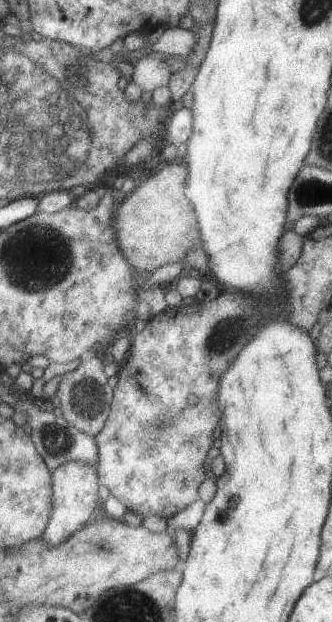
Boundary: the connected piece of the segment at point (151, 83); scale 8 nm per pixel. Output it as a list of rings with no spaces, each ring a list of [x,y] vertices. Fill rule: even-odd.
[[[147,51],[133,65],[133,82],[142,91],[154,91],[161,85],[167,85],[172,71],[165,57],[168,56],[160,52]]]

